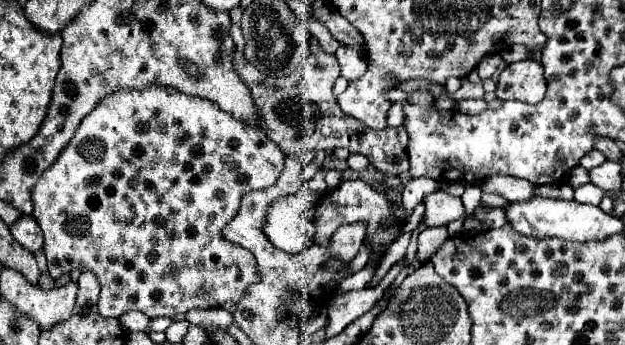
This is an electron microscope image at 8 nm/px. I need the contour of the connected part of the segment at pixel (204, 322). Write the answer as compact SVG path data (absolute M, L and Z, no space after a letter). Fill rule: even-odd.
M222 307L213 309L190 309L190 311L186 313L186 319L188 319L190 323L202 325L204 329L208 329L208 327L226 329L226 327L232 323L230 311L226 311L226 309Z

